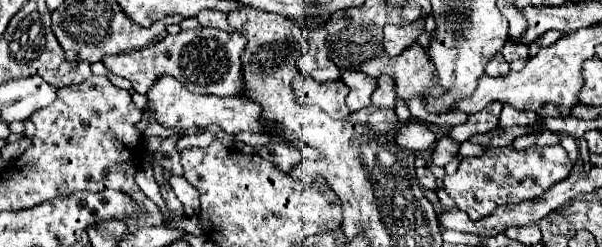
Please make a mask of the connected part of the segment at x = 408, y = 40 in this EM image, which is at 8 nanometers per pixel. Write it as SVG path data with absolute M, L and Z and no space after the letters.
M416 20L408 26L392 26L392 24L384 26L384 50L390 56L400 54L404 48L416 42L422 28L424 28L424 20Z

